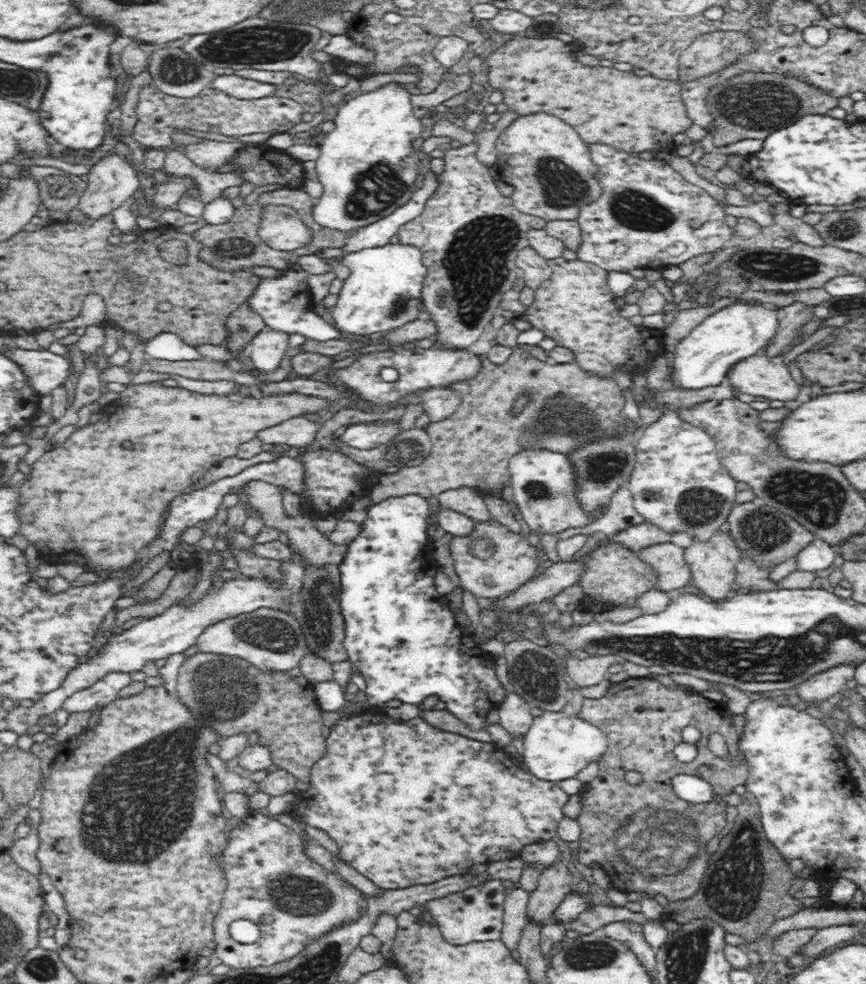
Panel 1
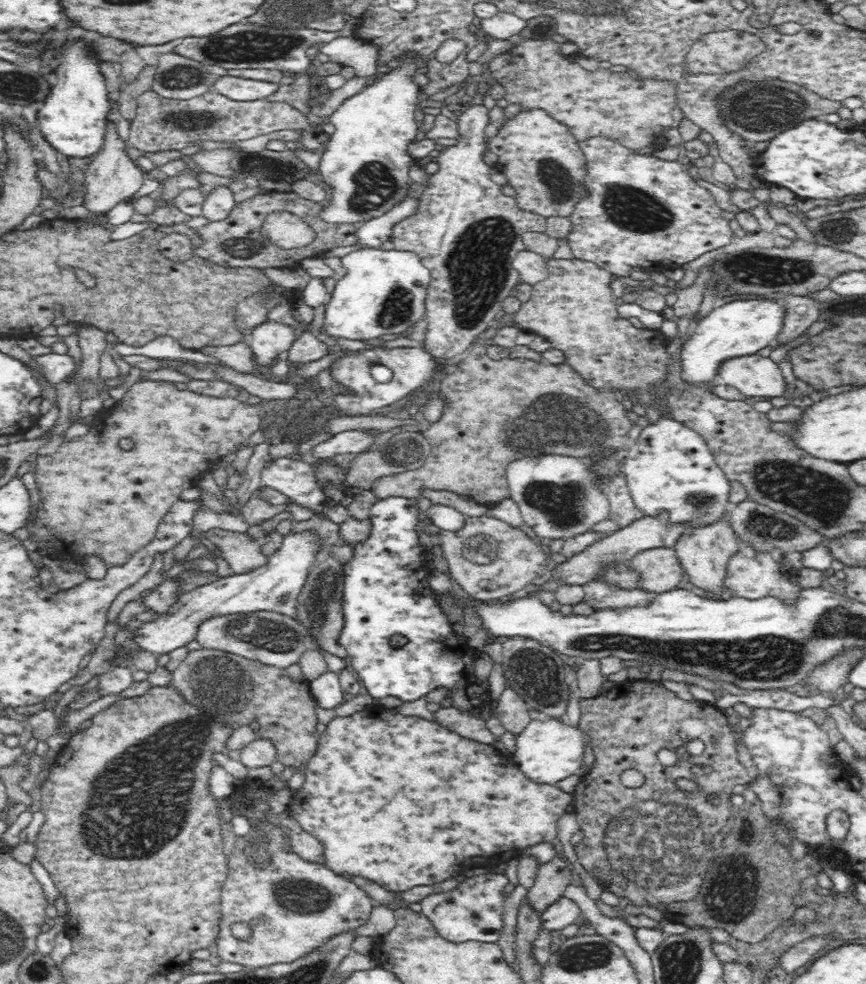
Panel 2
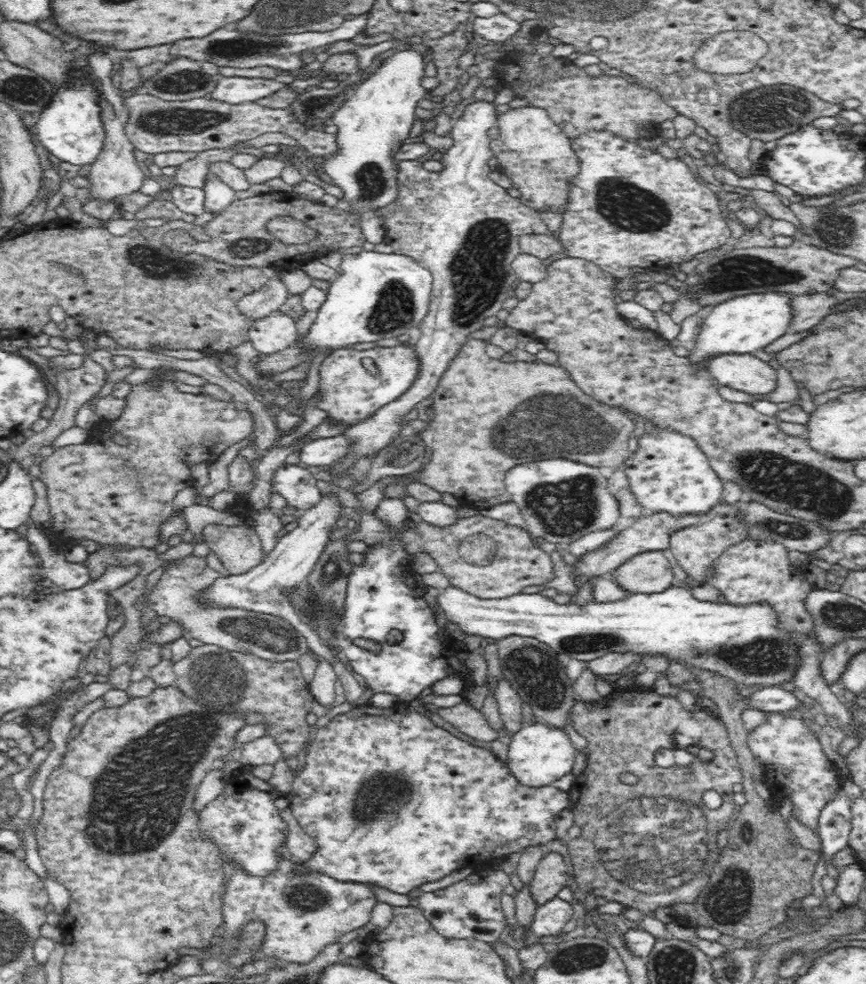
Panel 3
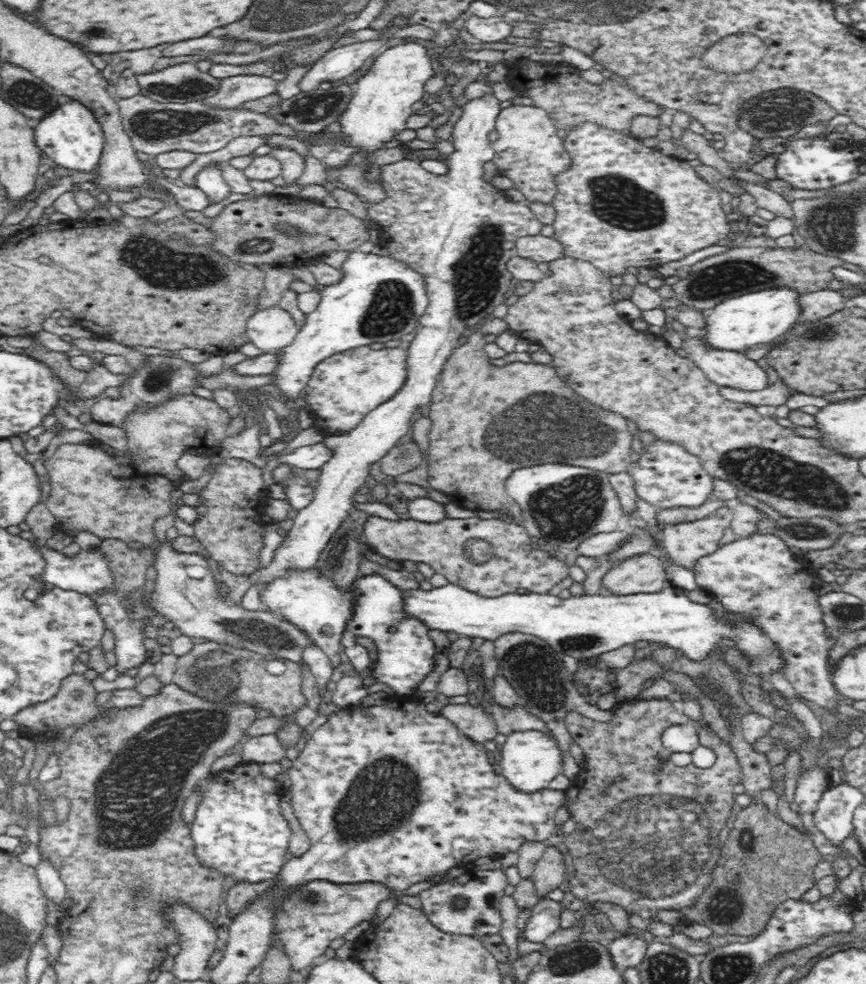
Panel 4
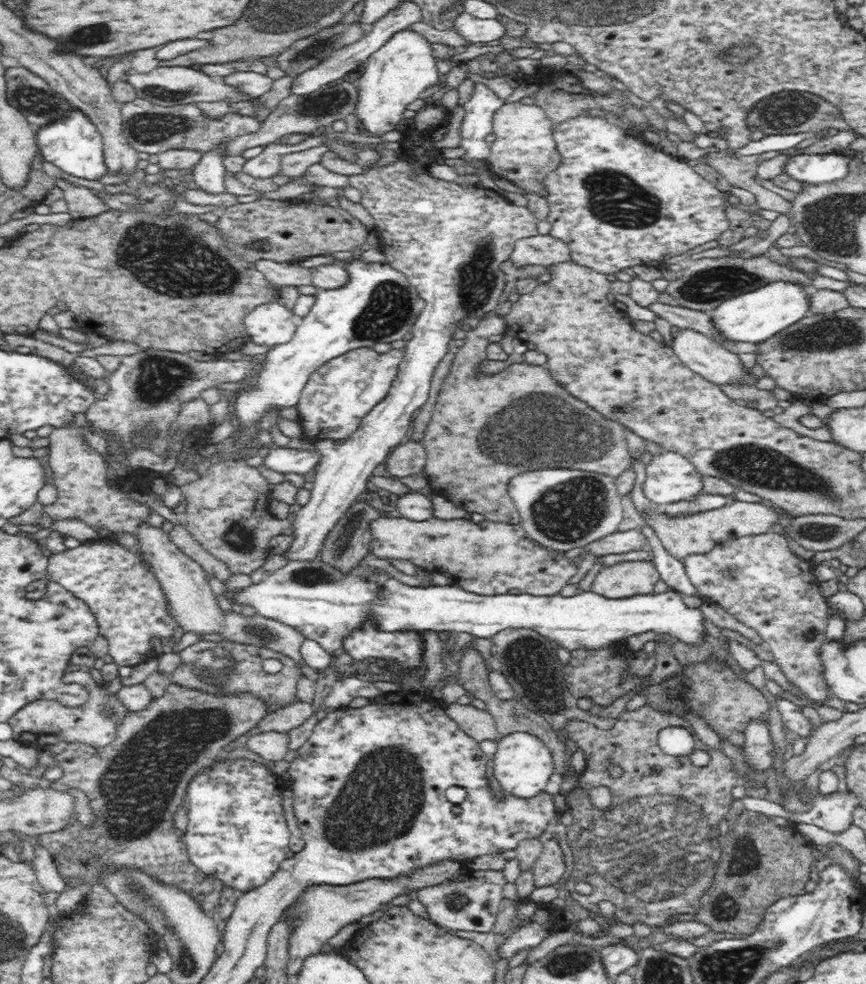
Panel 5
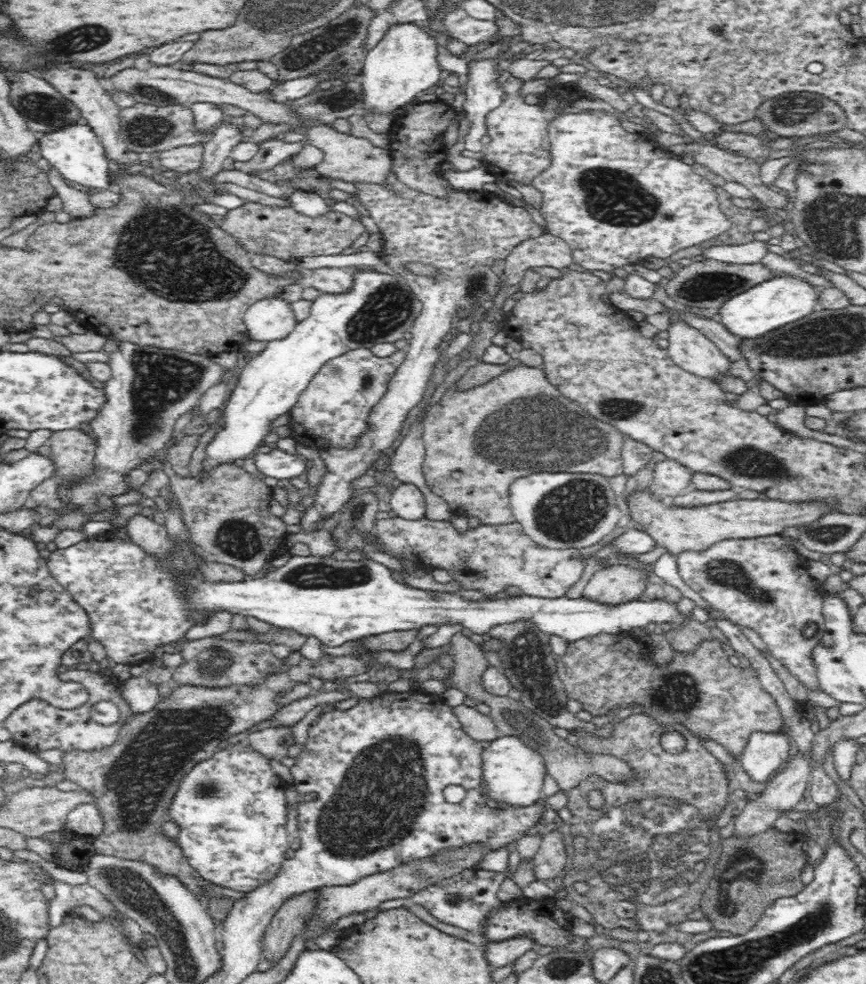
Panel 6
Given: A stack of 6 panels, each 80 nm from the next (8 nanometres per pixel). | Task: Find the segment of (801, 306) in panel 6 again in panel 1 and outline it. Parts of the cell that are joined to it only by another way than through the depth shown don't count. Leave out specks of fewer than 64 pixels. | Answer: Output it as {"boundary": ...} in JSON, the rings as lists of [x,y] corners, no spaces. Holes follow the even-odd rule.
{"boundary":[[[734,303],[707,316],[675,347],[669,388],[702,390],[727,382],[727,374],[739,361],[759,355],[776,334],[779,317],[774,307],[761,304]]]}

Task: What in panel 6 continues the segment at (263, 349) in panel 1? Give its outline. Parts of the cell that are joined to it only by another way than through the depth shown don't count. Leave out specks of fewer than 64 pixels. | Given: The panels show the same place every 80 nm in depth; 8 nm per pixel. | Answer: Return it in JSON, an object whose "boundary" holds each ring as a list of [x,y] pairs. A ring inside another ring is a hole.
{"boundary":[[[275,295],[249,305],[243,313],[243,322],[248,338],[268,343],[288,336],[298,321],[291,304]]]}

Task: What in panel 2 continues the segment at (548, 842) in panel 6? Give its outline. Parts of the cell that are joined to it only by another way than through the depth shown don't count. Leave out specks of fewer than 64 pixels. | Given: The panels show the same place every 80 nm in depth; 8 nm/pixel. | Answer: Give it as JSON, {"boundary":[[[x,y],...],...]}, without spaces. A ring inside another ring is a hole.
{"boundary":[[[558,856],[548,864],[540,865],[534,886],[527,890],[528,904],[541,916],[552,904],[564,897],[566,888],[571,886],[570,877],[572,872],[563,857]]]}

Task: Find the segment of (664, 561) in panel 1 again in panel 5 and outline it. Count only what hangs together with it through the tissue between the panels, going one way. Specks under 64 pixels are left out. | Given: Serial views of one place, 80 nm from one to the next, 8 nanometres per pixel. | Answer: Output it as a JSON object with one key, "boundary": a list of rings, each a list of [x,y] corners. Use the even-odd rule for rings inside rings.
{"boundary":[[[652,560],[622,561],[601,569],[590,590],[607,599],[625,599],[650,594],[661,581]]]}

